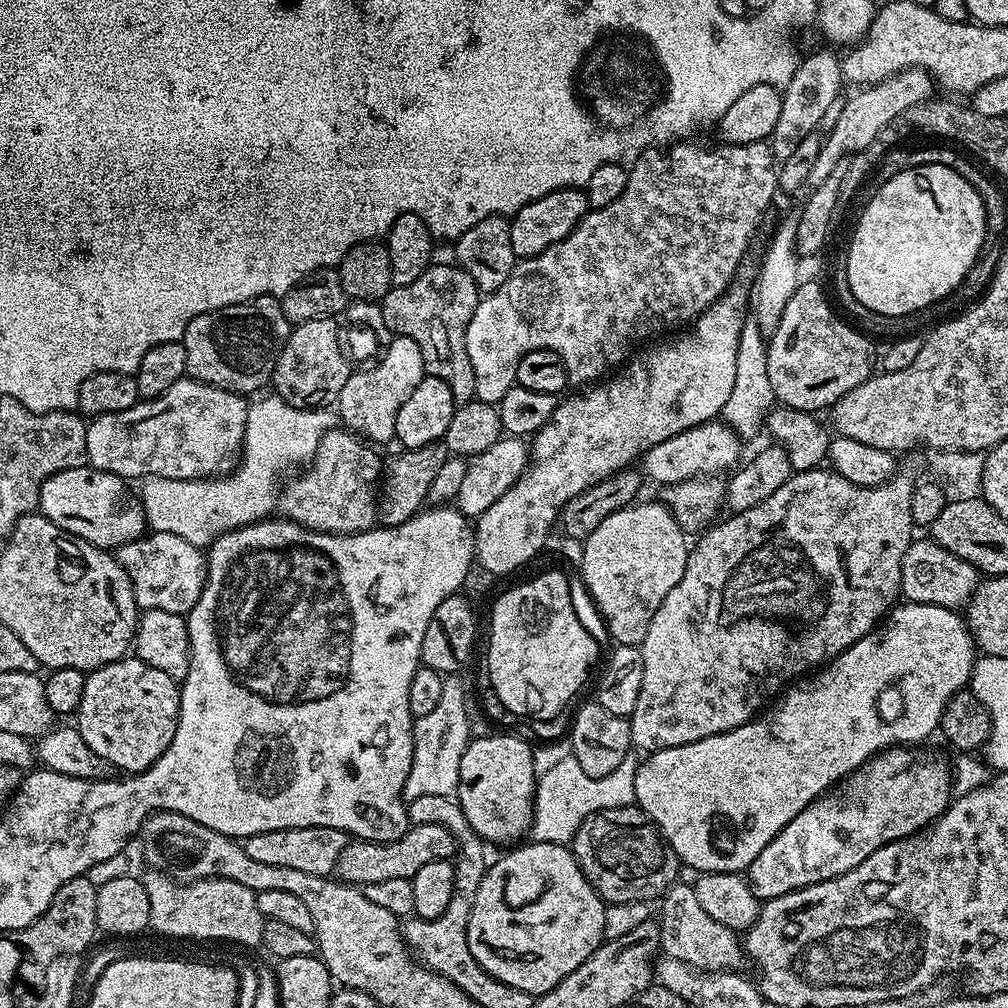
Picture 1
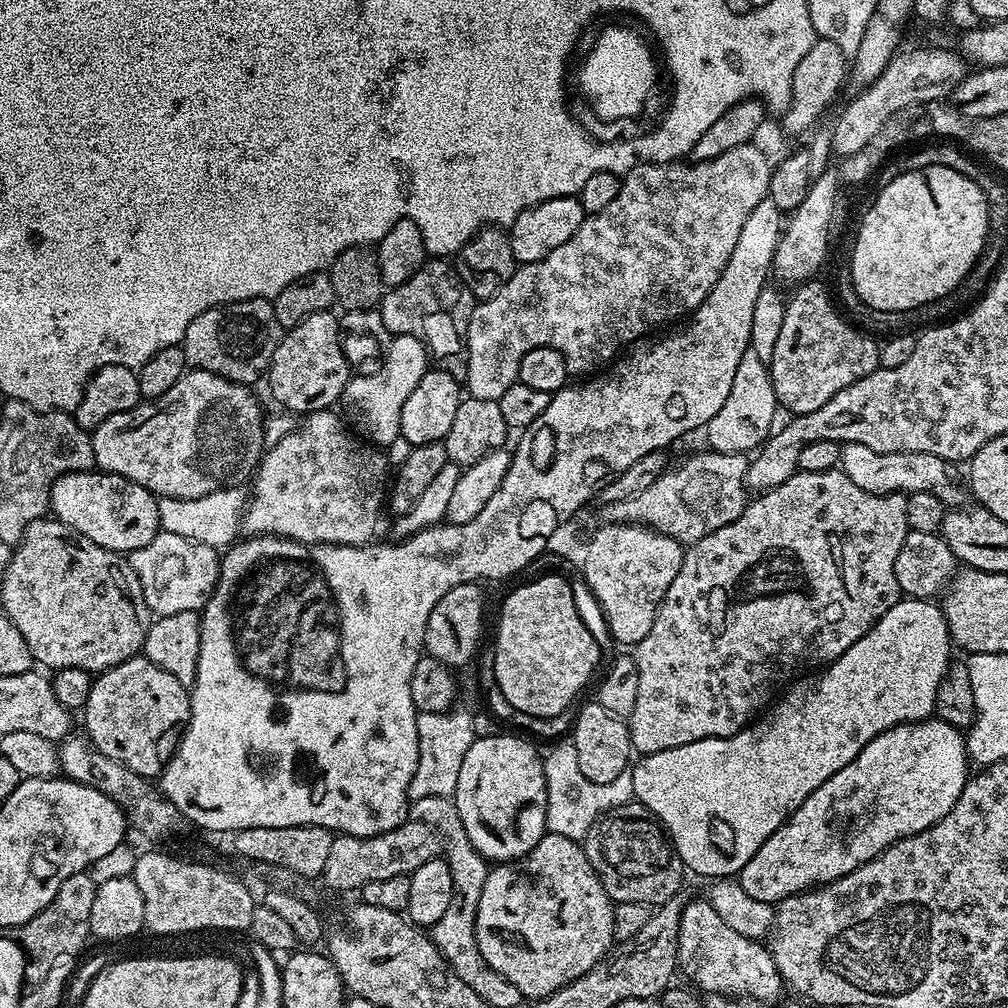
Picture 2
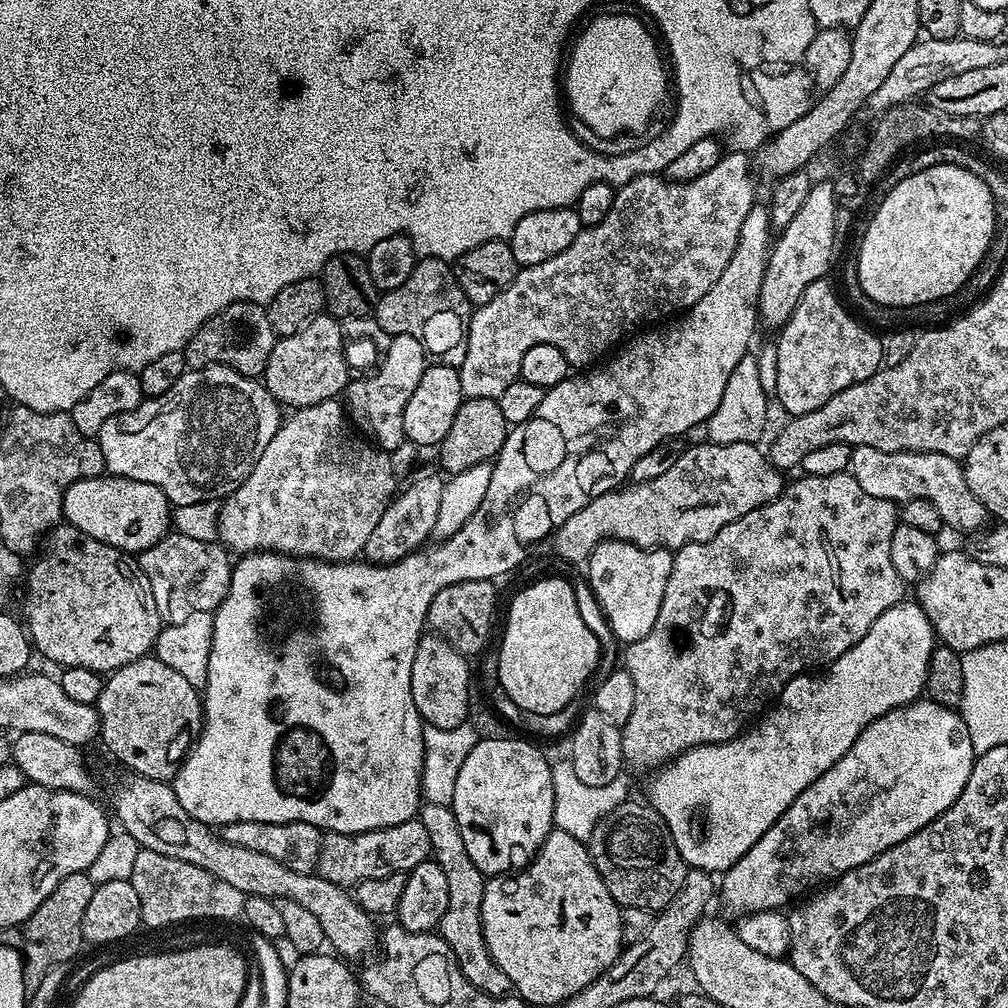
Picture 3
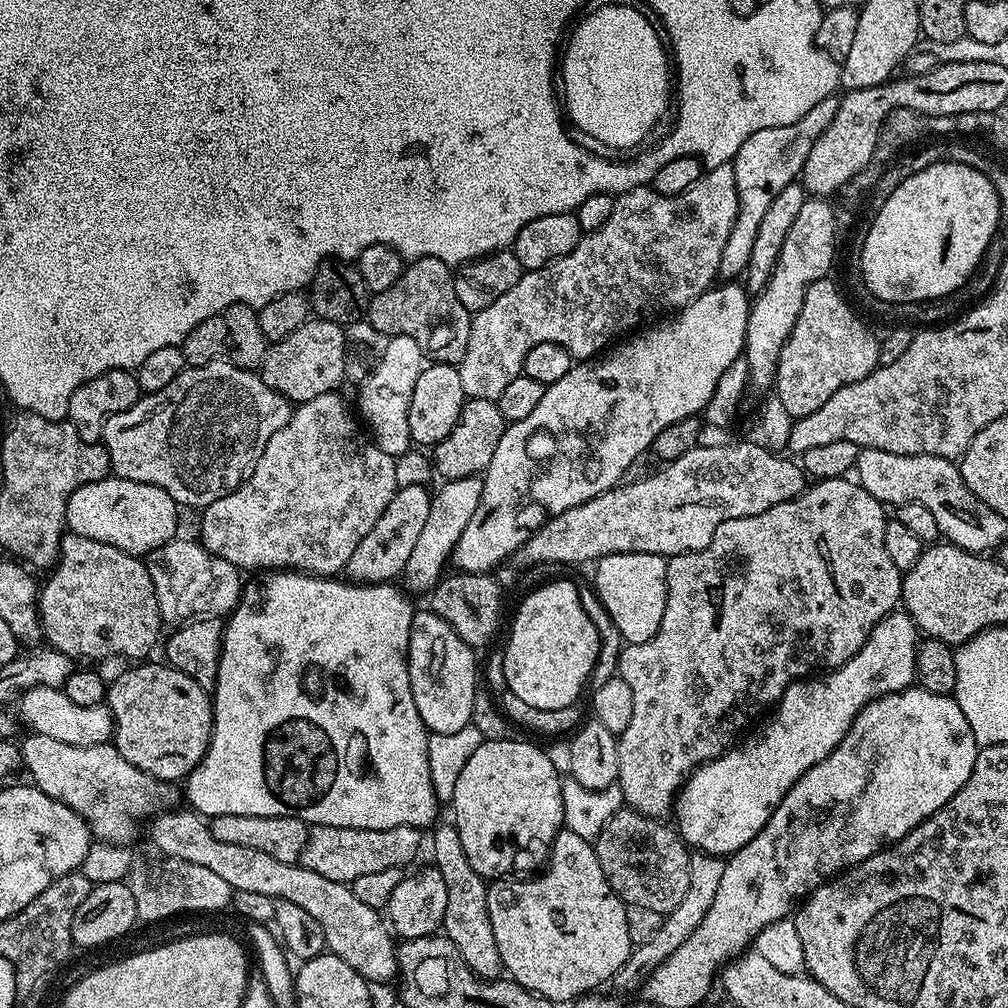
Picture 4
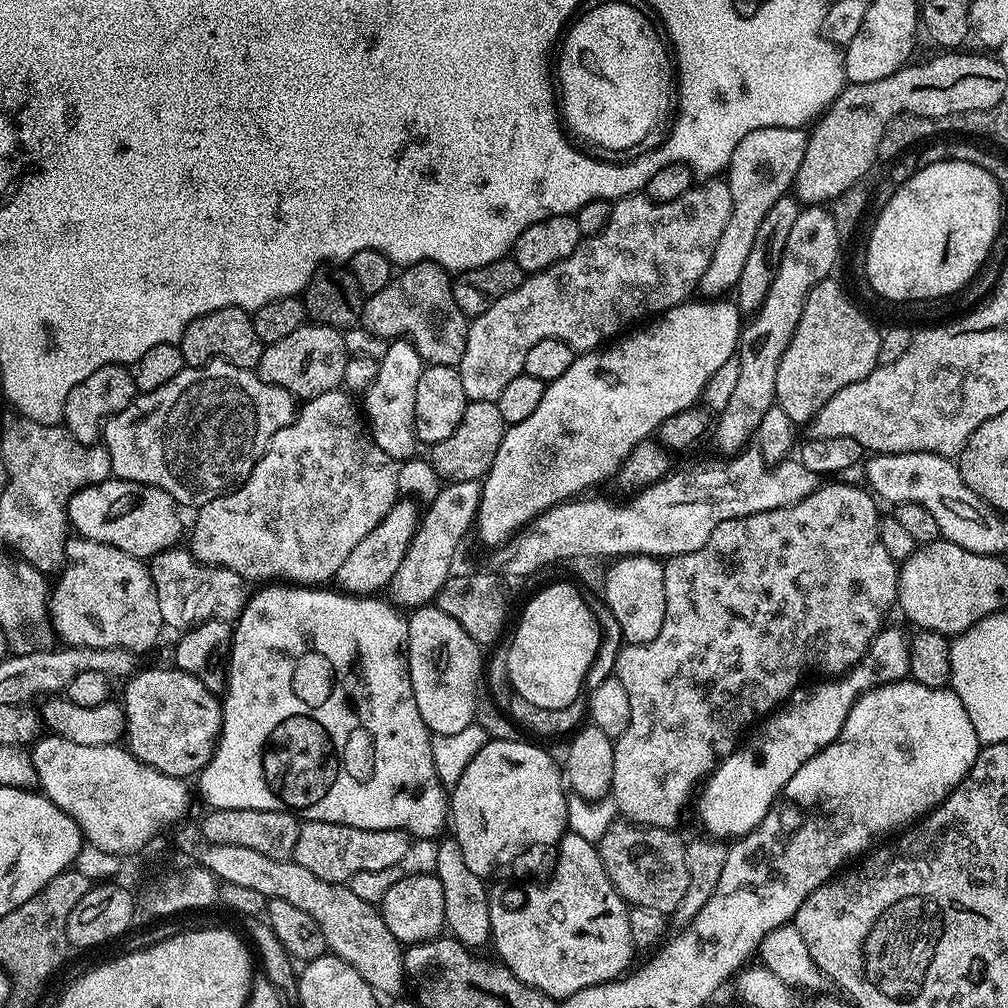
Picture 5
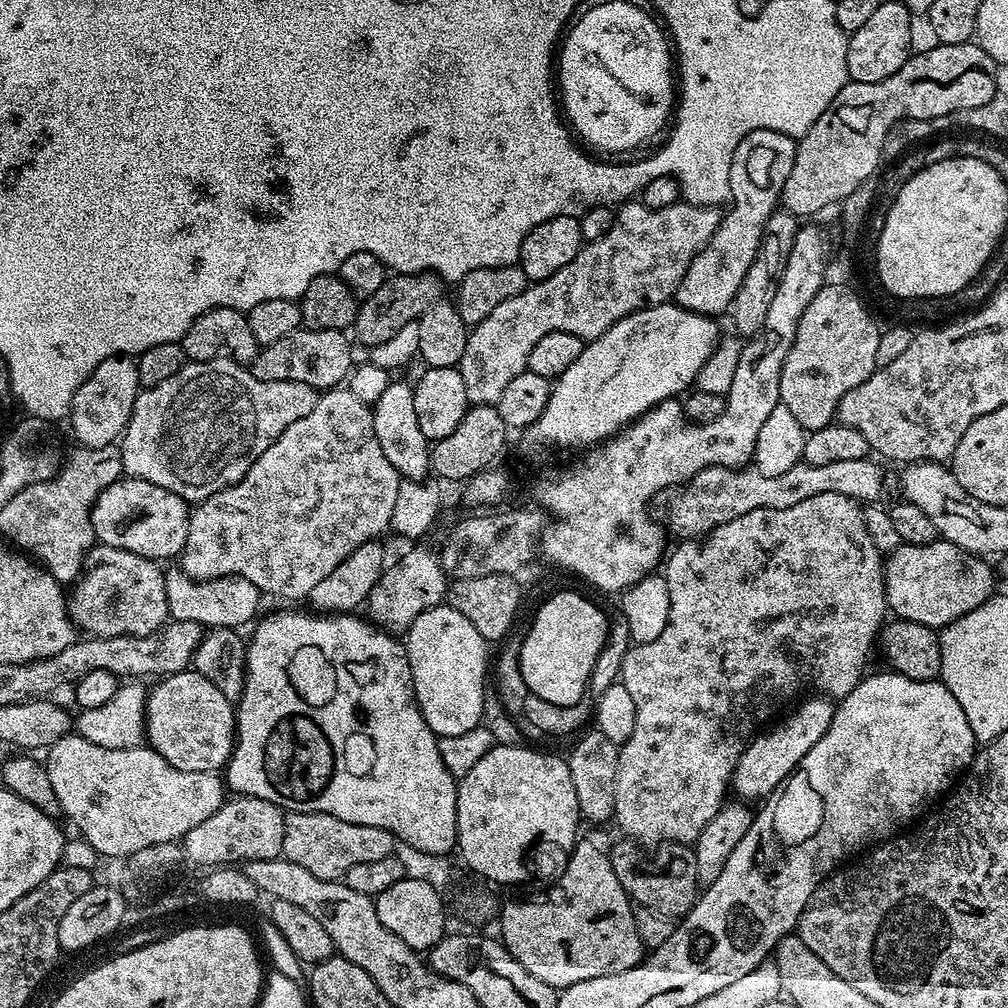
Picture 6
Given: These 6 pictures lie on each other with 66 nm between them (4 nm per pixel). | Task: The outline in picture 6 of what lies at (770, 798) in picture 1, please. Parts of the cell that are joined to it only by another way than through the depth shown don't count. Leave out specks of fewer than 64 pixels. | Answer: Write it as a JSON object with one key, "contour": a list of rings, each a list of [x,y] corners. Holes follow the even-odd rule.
{"contour":[[[808,698],[803,701],[804,705],[785,722],[781,728],[773,730],[769,736],[753,739],[736,764],[736,771],[732,777],[731,787],[745,801],[767,798],[792,775],[799,765],[801,758],[826,734],[826,730],[832,721],[834,704],[828,698]]]}

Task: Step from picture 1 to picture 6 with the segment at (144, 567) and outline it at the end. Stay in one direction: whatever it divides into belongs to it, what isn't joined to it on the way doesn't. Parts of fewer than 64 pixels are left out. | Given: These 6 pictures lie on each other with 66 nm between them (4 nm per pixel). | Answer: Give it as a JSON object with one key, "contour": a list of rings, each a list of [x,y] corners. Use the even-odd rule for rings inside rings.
{"contour":[[[173,566],[172,569],[164,572],[164,581],[166,582],[168,614],[172,620],[196,622],[212,630],[218,628],[235,630],[243,624],[251,625],[257,619],[256,611],[260,608],[262,593],[254,586],[254,582],[246,578],[219,576],[213,580],[192,581],[183,570]]]}

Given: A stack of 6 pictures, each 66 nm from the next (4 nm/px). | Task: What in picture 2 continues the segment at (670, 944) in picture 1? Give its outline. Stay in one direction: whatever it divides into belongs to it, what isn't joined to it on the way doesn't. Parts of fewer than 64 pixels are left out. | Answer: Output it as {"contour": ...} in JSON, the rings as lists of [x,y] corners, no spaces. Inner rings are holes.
{"contour":[[[706,898],[687,901],[680,915],[676,959],[697,989],[717,996],[749,996],[761,1002],[776,1000],[786,985],[776,969],[771,951],[761,941],[742,938],[738,930],[726,926]]]}

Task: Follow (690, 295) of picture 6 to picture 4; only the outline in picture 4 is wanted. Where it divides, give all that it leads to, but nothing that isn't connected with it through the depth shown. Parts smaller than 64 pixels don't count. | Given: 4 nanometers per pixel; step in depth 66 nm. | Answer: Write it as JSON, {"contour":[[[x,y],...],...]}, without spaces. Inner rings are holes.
{"contour":[[[835,99],[823,100],[798,122],[781,128],[770,126],[766,130],[758,130],[758,134],[750,134],[750,138],[742,142],[738,154],[731,162],[736,193],[740,199],[740,209],[734,226],[730,230],[730,238],[726,238],[726,246],[722,250],[719,271],[721,277],[743,277],[746,266],[750,262],[750,250],[754,250],[754,238],[758,238],[758,226],[766,214],[766,206],[774,202],[778,190],[797,183],[798,177],[804,170],[806,154],[810,154],[810,146],[814,146],[822,130],[830,126],[836,113],[836,105]]]}

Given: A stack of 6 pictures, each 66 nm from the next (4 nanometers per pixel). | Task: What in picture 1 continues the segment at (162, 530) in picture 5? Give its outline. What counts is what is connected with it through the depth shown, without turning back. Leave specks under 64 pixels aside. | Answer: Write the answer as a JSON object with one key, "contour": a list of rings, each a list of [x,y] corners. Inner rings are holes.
{"contour":[[[91,466],[62,470],[40,488],[39,515],[72,536],[105,550],[115,550],[140,539],[146,532],[141,497],[124,484],[127,484],[125,477]]]}

